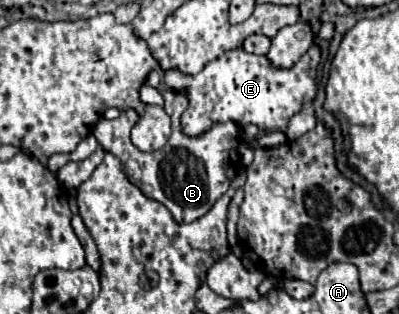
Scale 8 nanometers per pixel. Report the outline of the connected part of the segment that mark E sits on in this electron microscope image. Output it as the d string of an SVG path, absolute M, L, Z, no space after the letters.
M313 45L293 67L273 67L267 57L233 49L213 59L197 75L183 75L181 71L167 71L165 83L189 97L189 107L181 115L181 129L189 137L203 135L217 123L233 121L237 125L255 123L261 131L287 131L289 119L305 105L311 105L317 95L317 67L321 61L319 45Z

